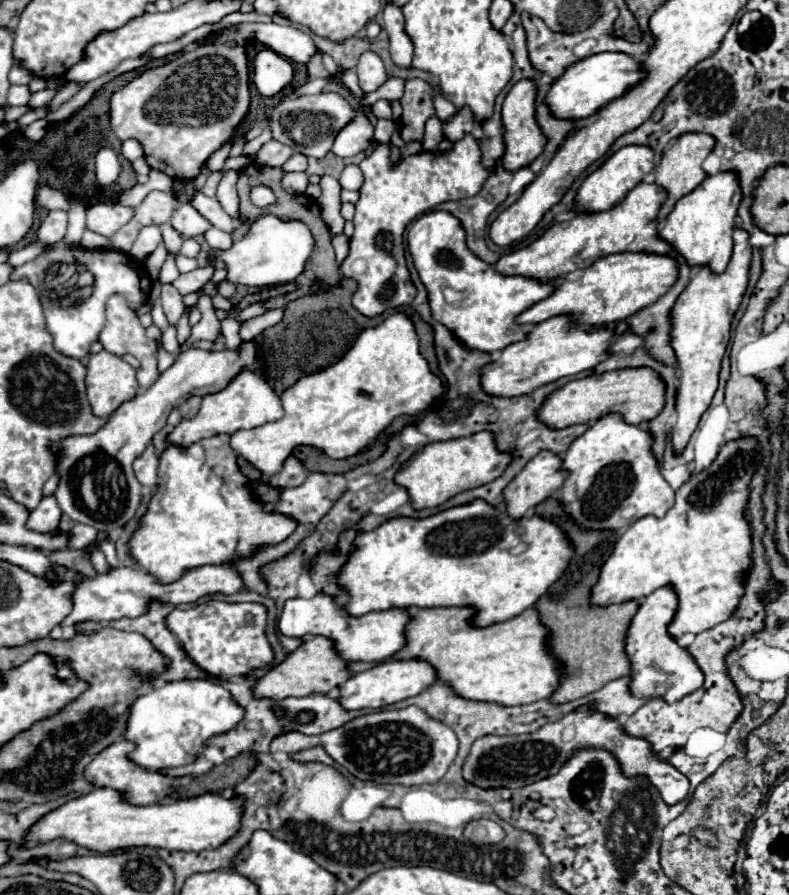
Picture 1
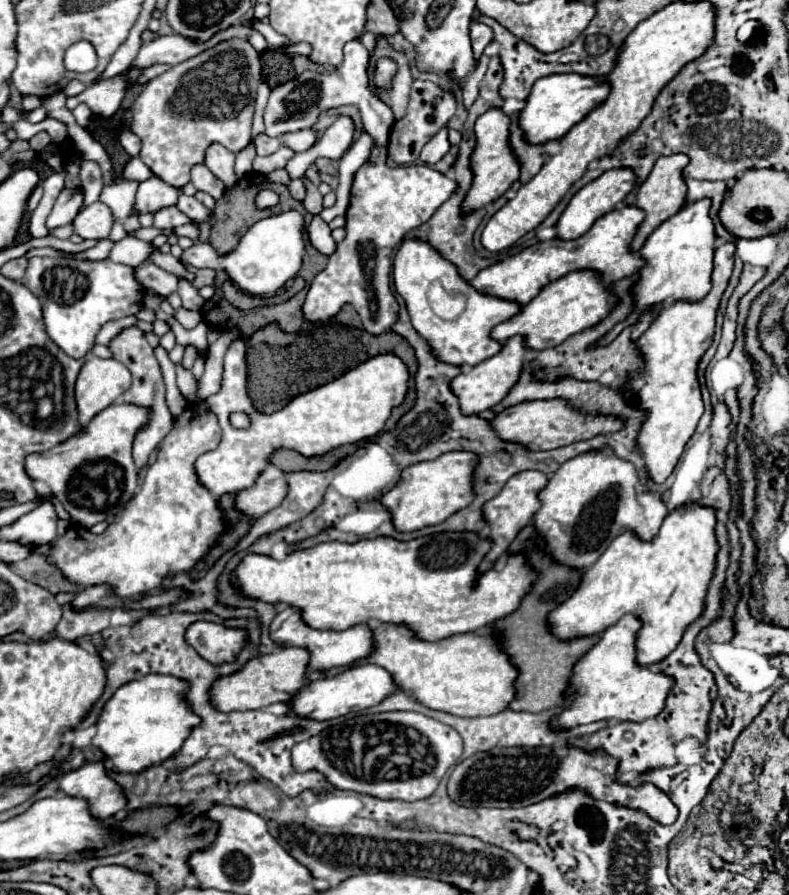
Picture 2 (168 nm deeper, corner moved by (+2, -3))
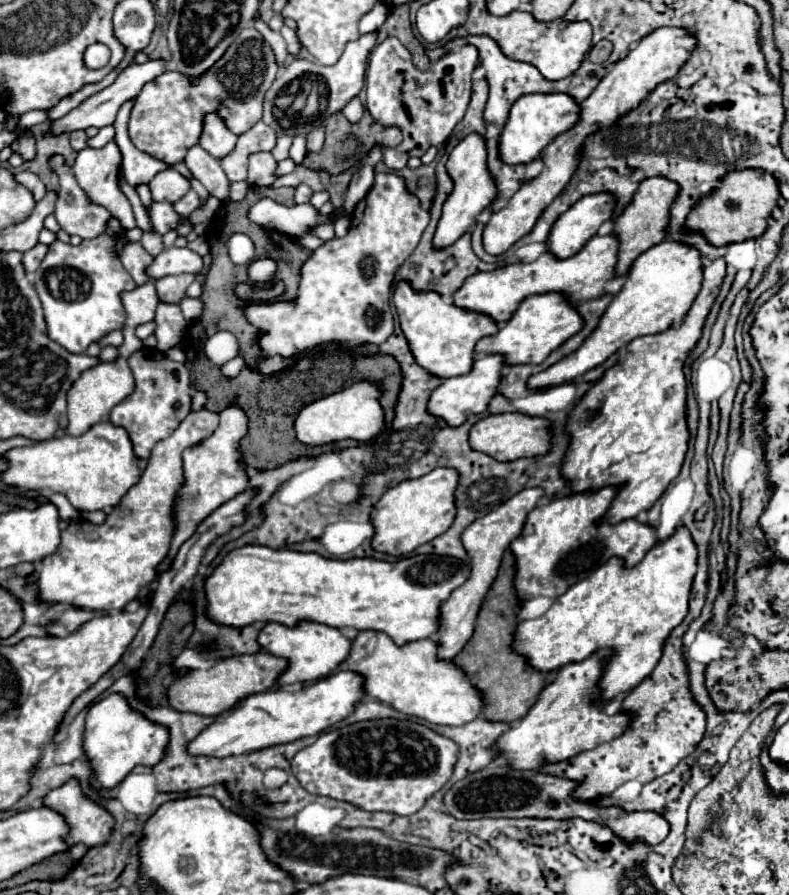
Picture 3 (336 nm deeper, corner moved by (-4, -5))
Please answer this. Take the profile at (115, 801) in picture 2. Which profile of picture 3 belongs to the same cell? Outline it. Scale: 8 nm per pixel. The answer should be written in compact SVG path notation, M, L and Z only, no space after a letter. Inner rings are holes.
M70 779L68 783L52 789L52 791L44 797L44 807L60 813L60 815L64 817L64 821L68 823L68 829L70 829L70 831L68 831L68 835L66 835L64 841L66 841L70 847L74 847L74 845L86 845L88 849L100 847L100 845L104 845L104 843L108 841L108 837L110 837L110 833L112 833L112 827L114 827L112 815L110 815L108 811L100 809L100 807L98 807L96 803L92 803L90 799L86 799L76 779Z

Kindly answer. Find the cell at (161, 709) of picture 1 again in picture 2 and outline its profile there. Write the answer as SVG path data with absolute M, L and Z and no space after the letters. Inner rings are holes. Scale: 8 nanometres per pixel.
M146 675L122 685L104 705L92 743L104 751L116 771L140 773L150 765L164 763L180 751L192 729L202 723L188 703L188 691L186 679L170 675Z

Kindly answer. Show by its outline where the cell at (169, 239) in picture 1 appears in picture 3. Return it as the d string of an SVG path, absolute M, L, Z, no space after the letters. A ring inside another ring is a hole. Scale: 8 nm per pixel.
M134 99L126 101L120 111L118 111L118 117L114 121L114 127L116 127L116 143L120 145L120 151L124 153L124 177L126 181L136 187L138 183L148 183L158 171L164 171L168 167L178 167L180 173L184 173L188 179L192 177L188 173L188 167L184 163L176 163L176 165L168 165L140 149L136 149L136 145L130 141L128 137L128 117L130 117L130 111L132 111L132 103Z

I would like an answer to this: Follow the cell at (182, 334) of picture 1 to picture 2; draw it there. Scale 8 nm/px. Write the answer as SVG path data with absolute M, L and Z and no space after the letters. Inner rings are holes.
M180 281L178 285L178 295L182 297L182 307L190 311L200 311L204 305L204 299L200 297L198 289L194 289L188 281Z

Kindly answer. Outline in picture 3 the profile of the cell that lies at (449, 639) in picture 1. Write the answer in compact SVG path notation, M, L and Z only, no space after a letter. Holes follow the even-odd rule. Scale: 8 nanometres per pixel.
M358 631L350 655L336 671L350 671L362 677L362 691L392 709L420 717L434 725L464 725L480 717L476 693L464 685L464 673L452 661L436 661L436 641L422 639L396 645L386 633Z

